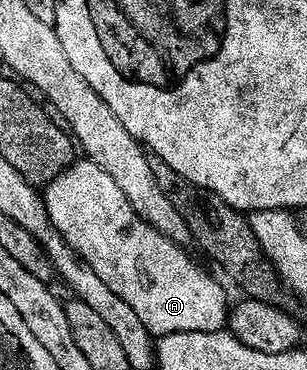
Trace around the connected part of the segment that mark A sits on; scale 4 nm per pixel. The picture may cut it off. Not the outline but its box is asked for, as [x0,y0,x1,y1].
[42,160,230,336]

